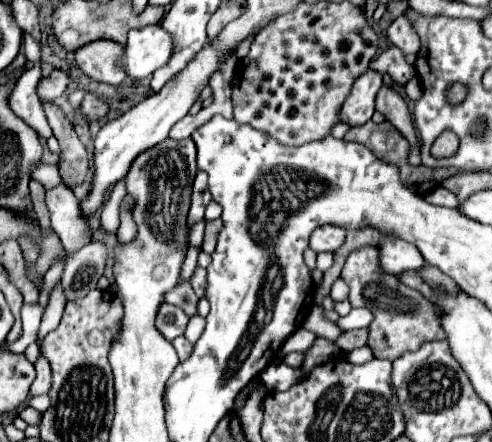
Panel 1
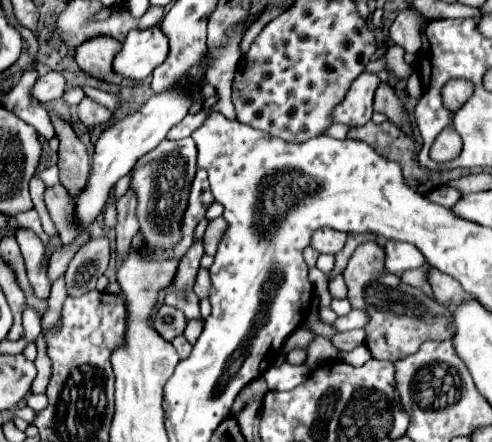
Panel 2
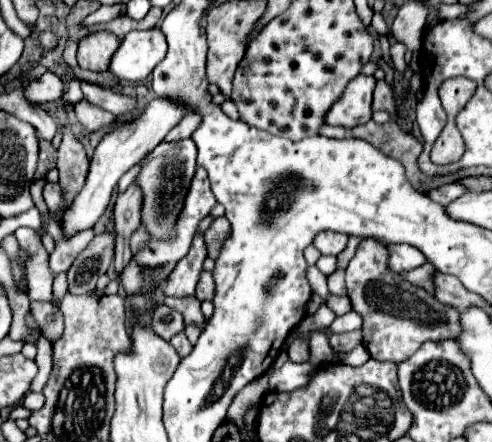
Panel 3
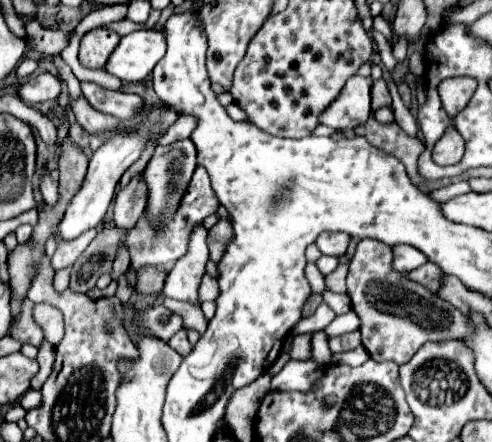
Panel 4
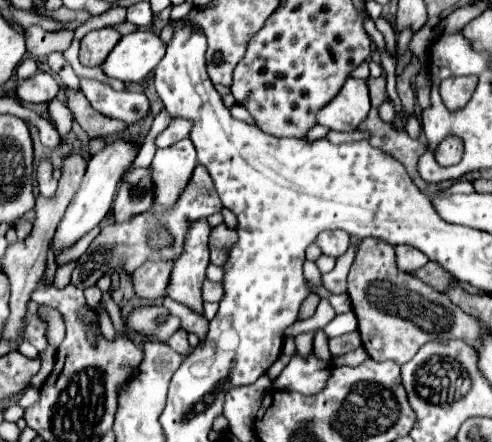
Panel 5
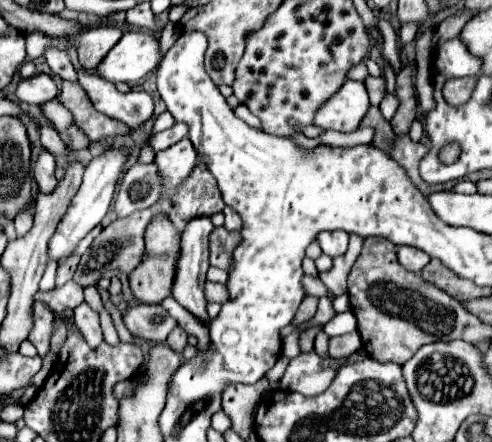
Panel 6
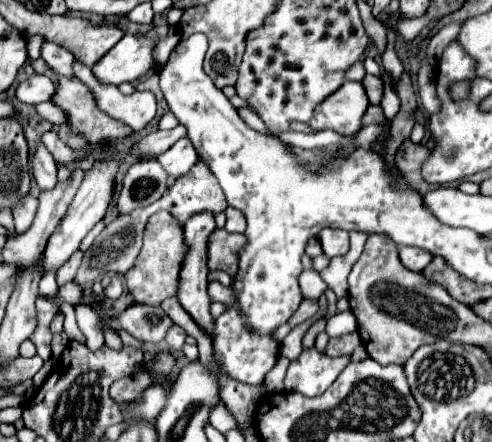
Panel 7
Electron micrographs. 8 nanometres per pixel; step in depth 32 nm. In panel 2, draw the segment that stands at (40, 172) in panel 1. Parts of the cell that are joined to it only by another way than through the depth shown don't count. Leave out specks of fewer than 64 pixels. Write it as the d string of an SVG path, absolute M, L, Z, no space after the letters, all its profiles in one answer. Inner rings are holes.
M55 164L38 170L38 172L36 172L36 178L40 178L48 188L60 184L58 166Z

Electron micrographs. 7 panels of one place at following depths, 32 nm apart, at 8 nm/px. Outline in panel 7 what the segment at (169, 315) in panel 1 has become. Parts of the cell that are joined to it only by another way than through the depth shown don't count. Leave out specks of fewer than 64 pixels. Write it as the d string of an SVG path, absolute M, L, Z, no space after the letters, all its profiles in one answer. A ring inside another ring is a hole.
M134 304L126 308L122 314L118 314L118 318L112 318L110 322L114 330L124 328L134 338L144 342L162 342L172 324L174 322L160 306L144 306L144 304Z

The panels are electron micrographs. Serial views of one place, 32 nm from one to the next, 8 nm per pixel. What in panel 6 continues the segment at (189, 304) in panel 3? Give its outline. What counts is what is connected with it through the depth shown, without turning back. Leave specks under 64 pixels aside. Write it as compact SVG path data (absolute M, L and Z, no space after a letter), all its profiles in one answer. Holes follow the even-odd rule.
M166 298L162 302L162 306L168 310L168 314L172 318L178 320L178 324L186 330L186 334L192 334L198 338L198 348L204 350L208 344L208 324L204 324L200 318L192 316L192 312L188 312L184 306L180 306L174 298Z

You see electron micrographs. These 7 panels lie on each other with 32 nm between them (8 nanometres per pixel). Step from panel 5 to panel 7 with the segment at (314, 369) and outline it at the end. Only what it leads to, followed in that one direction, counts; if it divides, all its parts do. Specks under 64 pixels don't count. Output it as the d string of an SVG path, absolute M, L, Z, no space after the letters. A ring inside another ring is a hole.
M316 348L304 350L288 366L284 378L284 390L300 392L304 396L318 396L336 380L336 376L344 370L348 362L350 358L346 356L328 360L328 356L316 352Z

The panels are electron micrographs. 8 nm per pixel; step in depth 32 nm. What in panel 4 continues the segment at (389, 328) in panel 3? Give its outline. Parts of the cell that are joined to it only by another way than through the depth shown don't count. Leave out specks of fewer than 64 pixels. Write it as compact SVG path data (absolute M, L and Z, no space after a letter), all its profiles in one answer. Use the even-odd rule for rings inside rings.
M360 240L350 262L346 282L350 290L352 310L362 320L362 344L366 346L370 358L378 362L392 360L396 364L404 364L424 342L452 338L460 340L464 338L464 332L468 332L468 324L464 324L464 314L460 314L460 310L448 302L442 302L424 286L392 270L392 250L390 246L380 244L380 240Z

